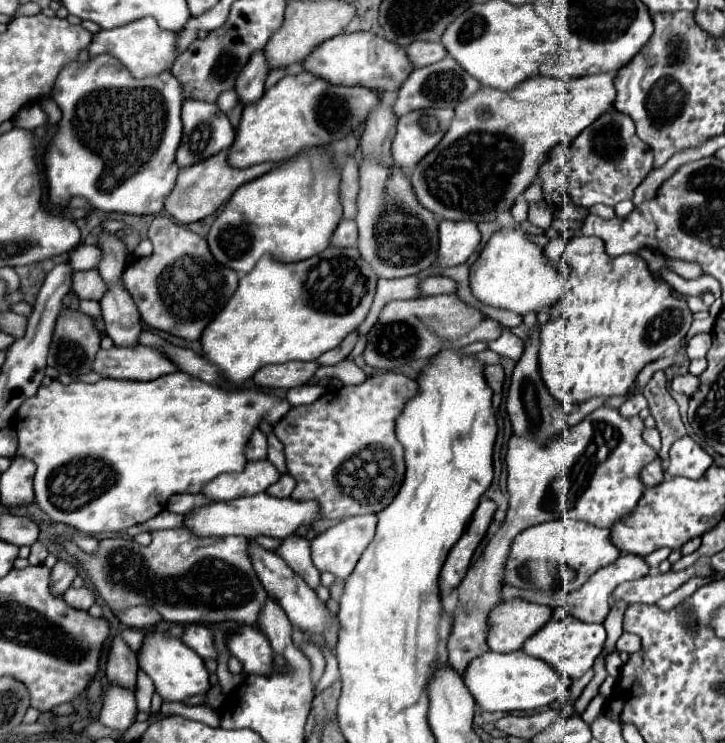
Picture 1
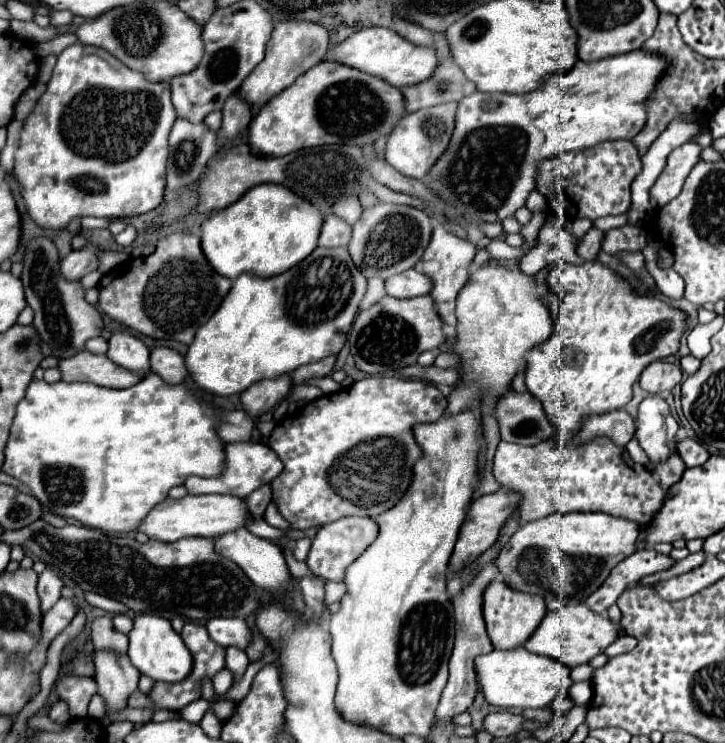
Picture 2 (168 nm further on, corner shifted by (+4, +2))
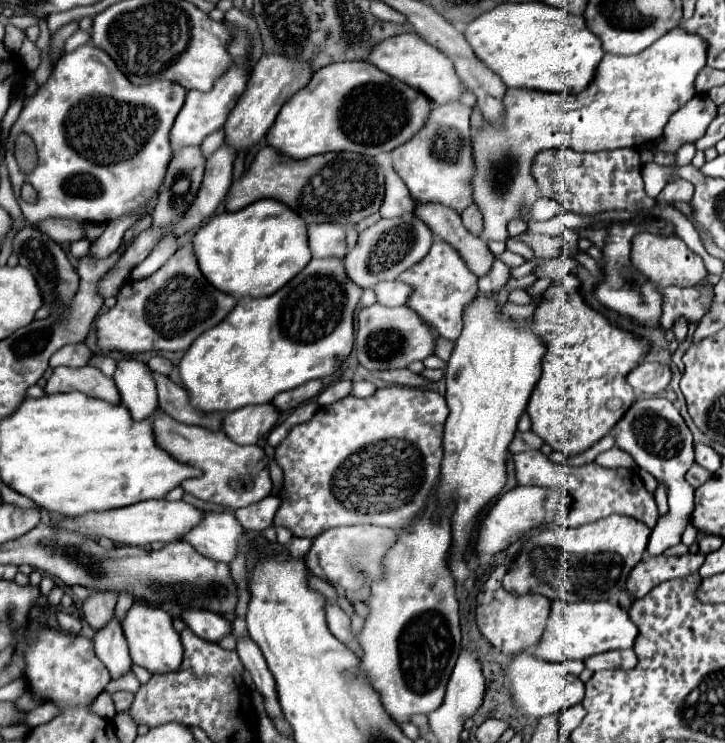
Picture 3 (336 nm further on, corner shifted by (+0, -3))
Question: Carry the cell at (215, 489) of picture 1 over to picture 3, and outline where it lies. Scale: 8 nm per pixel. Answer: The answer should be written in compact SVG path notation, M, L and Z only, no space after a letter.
M162 415L160 419L156 419L154 433L156 433L156 443L162 449L166 449L178 461L190 463L192 467L198 467L204 471L202 477L182 481L182 489L188 491L192 497L210 501L210 503L220 503L236 511L272 493L268 457L262 447L234 445L234 441L230 441L230 437L226 437L222 431L214 433L196 425L184 425L184 423L174 421L168 415Z

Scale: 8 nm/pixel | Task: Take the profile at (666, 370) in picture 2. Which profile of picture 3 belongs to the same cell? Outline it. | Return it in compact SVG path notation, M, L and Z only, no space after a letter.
M652 361L640 363L628 375L628 383L644 395L660 395L670 385L670 381L672 381L670 367L662 363L652 363Z

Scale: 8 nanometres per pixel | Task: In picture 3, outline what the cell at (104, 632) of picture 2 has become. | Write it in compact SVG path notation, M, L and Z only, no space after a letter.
M92 591L84 603L84 617L88 625L94 631L104 629L104 625L110 623L110 617L114 617L114 605L116 605L116 593Z

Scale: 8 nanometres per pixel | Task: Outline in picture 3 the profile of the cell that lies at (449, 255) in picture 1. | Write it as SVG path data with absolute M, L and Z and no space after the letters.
M436 239L430 253L412 269L402 273L398 279L414 287L414 293L406 305L414 309L424 321L428 321L428 325L432 325L440 337L456 341L460 335L460 311L464 303L478 293L478 277L470 273L470 269L466 269L466 263L462 261L462 257L458 257L458 251L446 241Z

